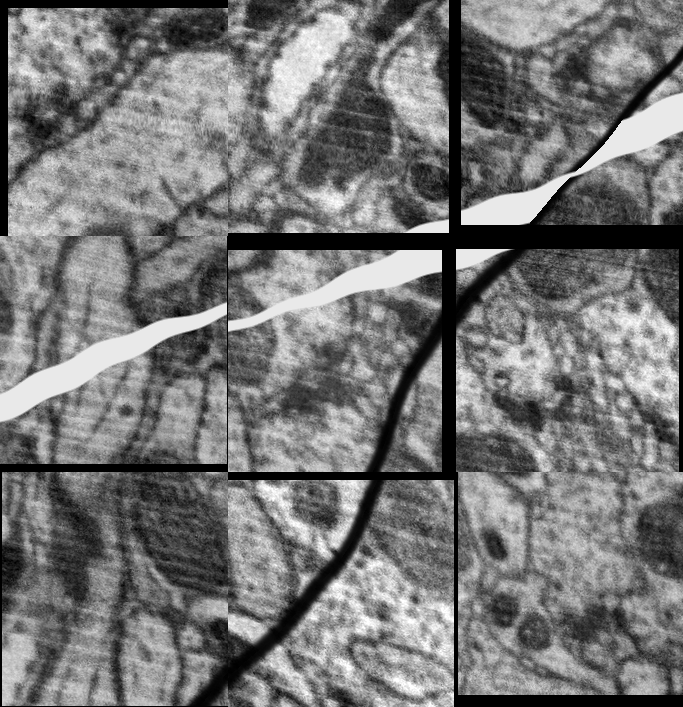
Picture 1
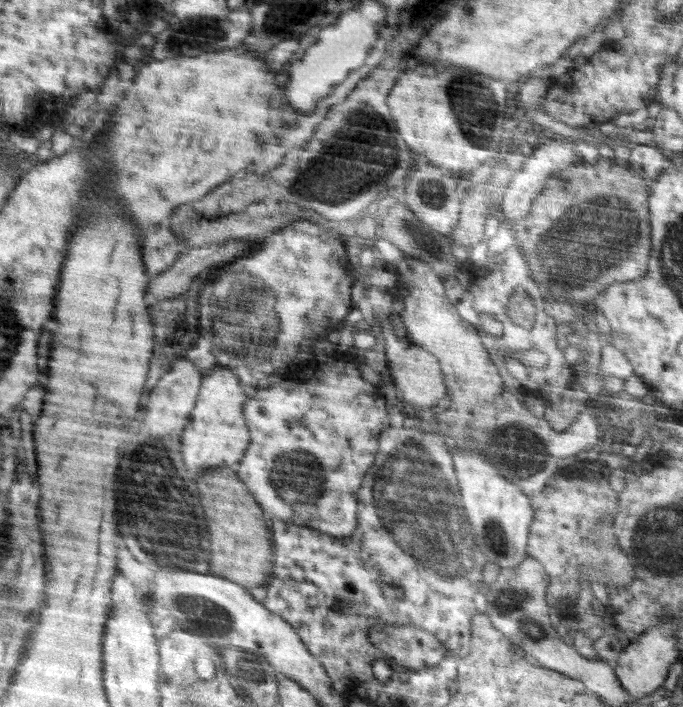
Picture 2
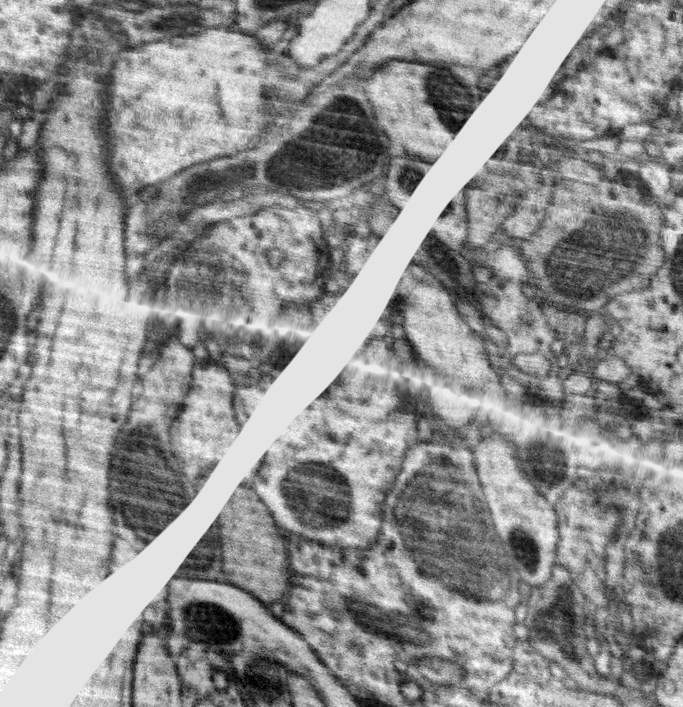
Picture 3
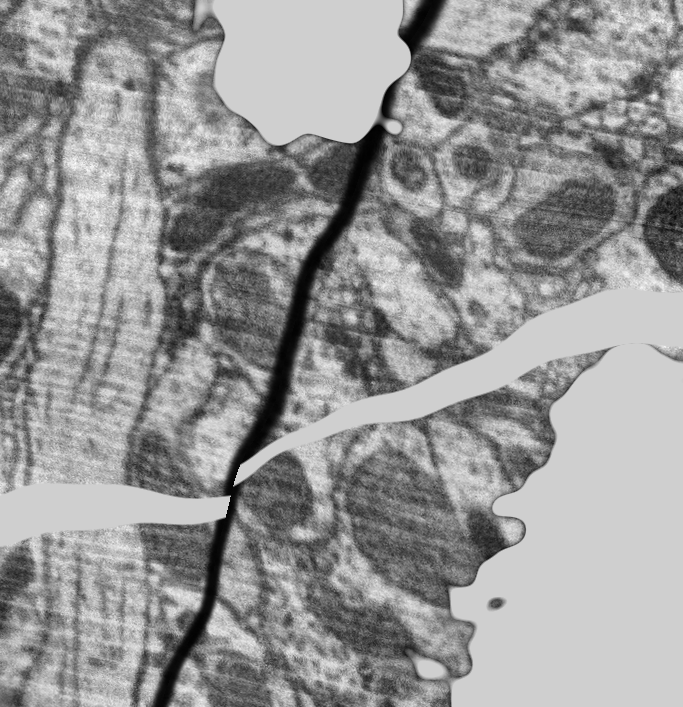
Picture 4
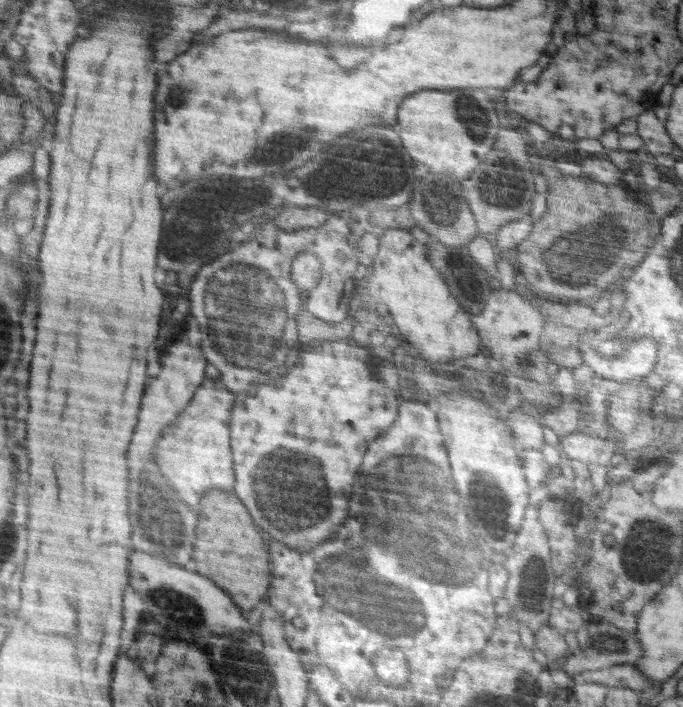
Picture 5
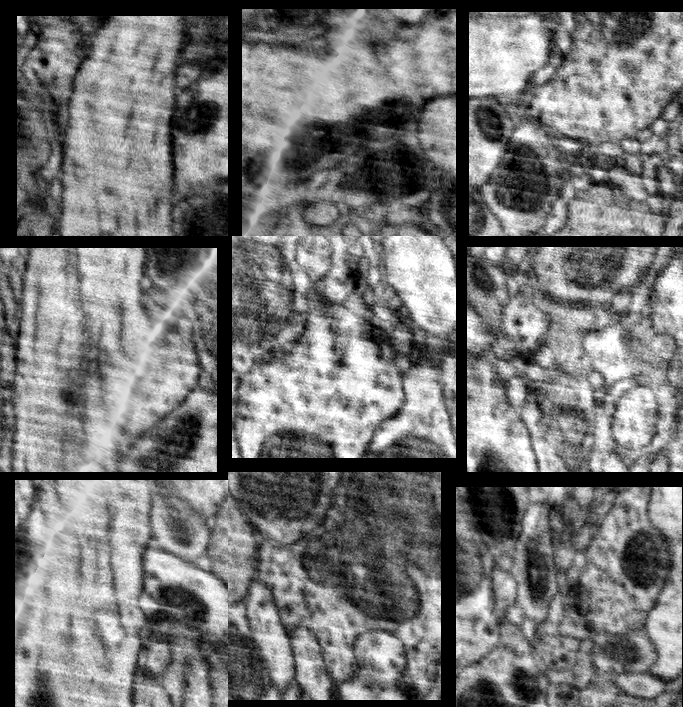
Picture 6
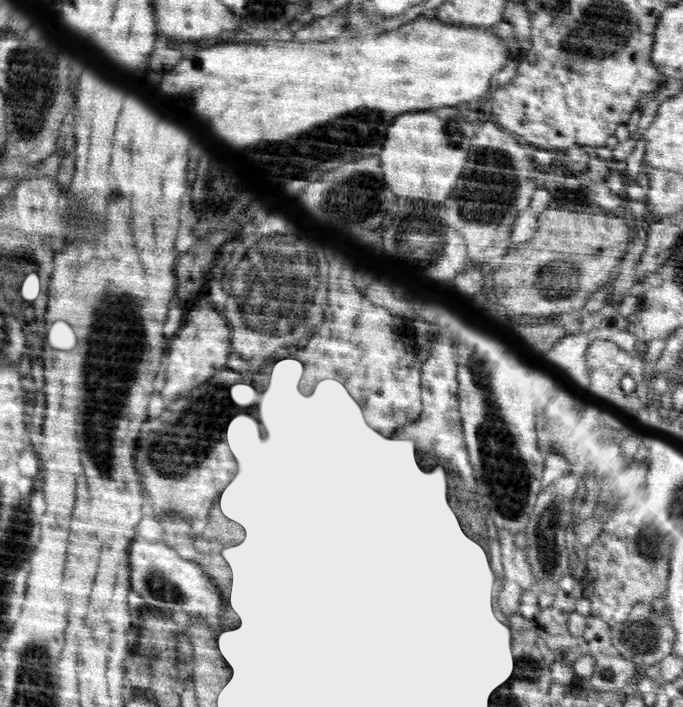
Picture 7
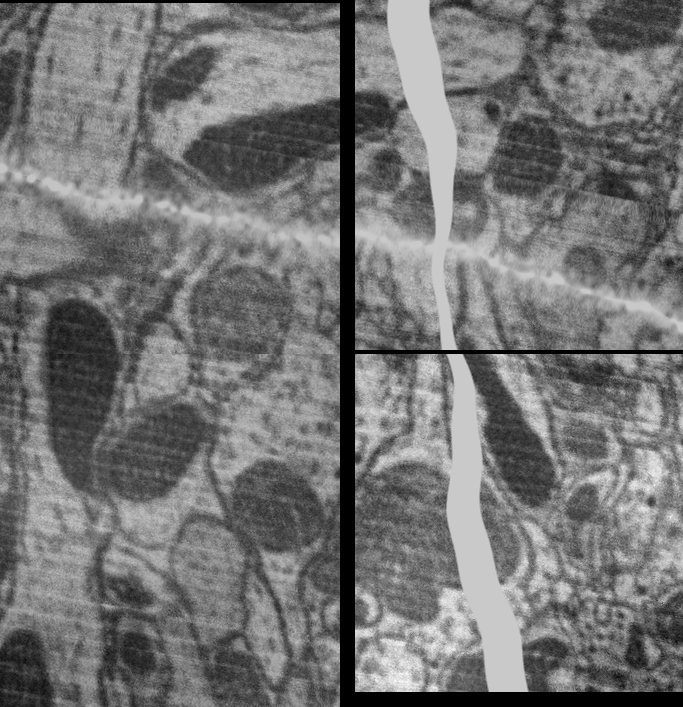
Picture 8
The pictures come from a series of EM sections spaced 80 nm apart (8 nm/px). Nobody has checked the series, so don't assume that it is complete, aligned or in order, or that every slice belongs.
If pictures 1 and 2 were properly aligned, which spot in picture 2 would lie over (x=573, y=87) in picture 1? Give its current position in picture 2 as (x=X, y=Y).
(x=565, y=110)

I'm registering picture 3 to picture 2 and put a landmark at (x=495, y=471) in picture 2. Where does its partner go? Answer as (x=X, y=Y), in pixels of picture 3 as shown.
(x=520, y=486)

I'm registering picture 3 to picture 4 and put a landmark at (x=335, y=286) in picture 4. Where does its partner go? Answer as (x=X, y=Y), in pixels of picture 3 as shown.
(x=335, y=294)

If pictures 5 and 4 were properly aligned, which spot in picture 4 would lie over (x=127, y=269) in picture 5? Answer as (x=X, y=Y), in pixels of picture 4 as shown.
(x=133, y=259)

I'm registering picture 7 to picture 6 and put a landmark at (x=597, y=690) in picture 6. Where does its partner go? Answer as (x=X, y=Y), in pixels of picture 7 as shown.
(x=606, y=679)

